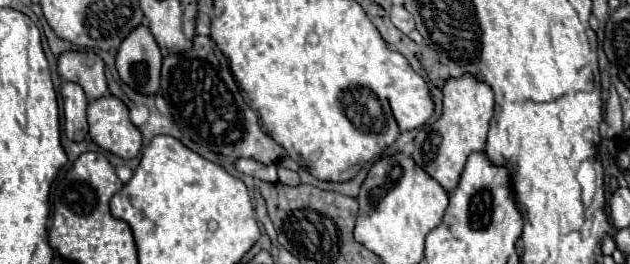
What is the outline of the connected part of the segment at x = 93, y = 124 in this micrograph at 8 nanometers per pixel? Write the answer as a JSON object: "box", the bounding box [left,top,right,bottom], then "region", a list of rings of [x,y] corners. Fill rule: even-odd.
{"box":[87,95,141,159],"region":[[[107,95],[99,101],[89,101],[87,109],[89,135],[105,151],[133,159],[141,149],[141,133],[129,121],[129,109],[121,99]]]}

